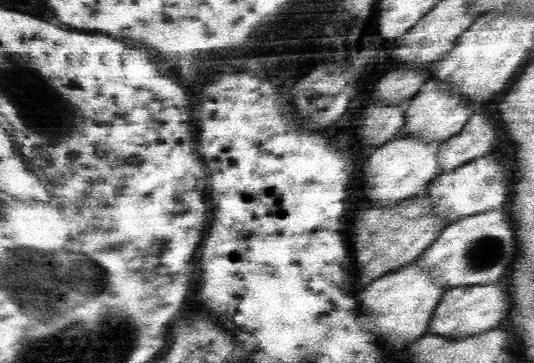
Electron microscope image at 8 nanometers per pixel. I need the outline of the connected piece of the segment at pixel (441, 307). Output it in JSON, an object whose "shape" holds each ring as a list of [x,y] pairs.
{"shape":[[[495,281],[491,285],[449,288],[436,305],[427,333],[443,335],[443,337],[455,341],[457,337],[466,338],[469,335],[485,333],[485,331],[497,327],[507,317],[507,313],[509,313],[509,293],[507,293],[507,287],[499,281]]]}

